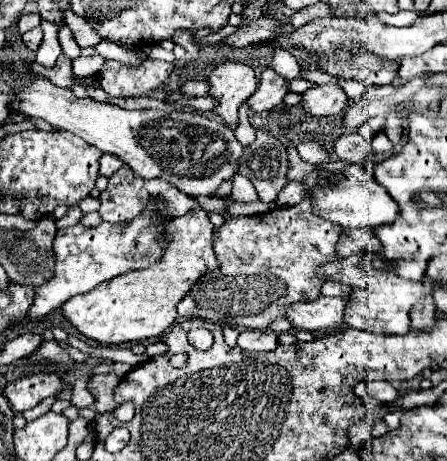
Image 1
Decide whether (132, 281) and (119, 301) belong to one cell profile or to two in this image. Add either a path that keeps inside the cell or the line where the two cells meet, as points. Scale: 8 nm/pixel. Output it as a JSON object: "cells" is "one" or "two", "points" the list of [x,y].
{"cells":"one","points":[[131,287]]}

